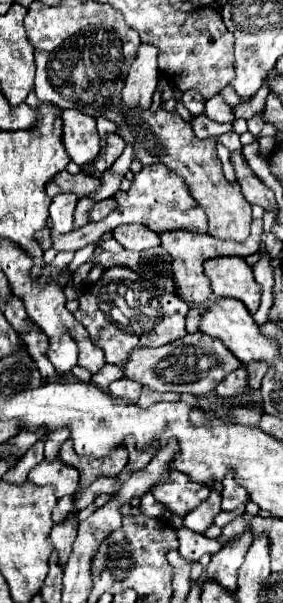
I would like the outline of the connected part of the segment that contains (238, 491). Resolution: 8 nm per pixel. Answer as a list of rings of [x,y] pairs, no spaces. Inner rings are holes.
[[[228,475],[228,479],[224,479],[222,485],[224,485],[224,489],[222,489],[222,511],[234,511],[248,501],[248,491],[244,491],[244,487],[240,487],[232,479],[232,475]]]

